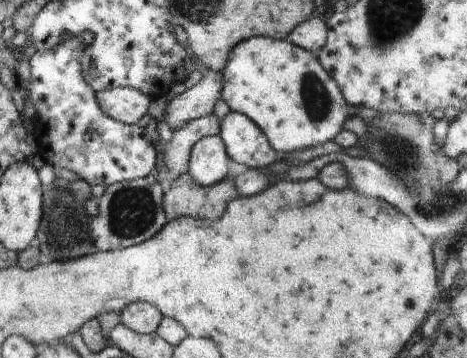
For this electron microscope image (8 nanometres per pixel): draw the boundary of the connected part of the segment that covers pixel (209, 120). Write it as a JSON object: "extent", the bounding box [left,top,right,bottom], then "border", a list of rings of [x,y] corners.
{"extent":[155,112,220,182],"border":[[[213,112],[197,120],[188,122],[184,127],[175,129],[172,138],[162,142],[161,153],[165,164],[155,178],[173,182],[188,170],[188,157],[193,145],[204,136],[220,133],[220,118]]]}

